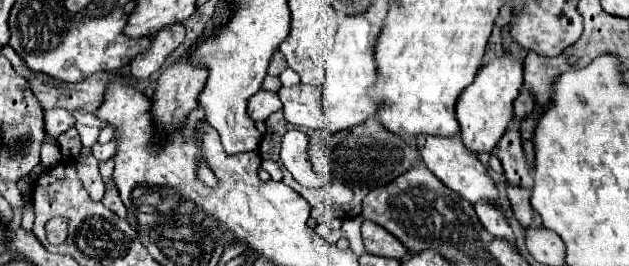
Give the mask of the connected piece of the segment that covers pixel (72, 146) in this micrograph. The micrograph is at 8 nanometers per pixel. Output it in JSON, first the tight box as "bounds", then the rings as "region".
{"bounds":[57,126,81,162],"region":[[[75,126],[69,128],[57,140],[59,140],[59,148],[61,148],[63,158],[71,158],[71,162],[75,162],[79,158],[79,154],[81,154],[81,140],[79,140],[77,128]]]}

